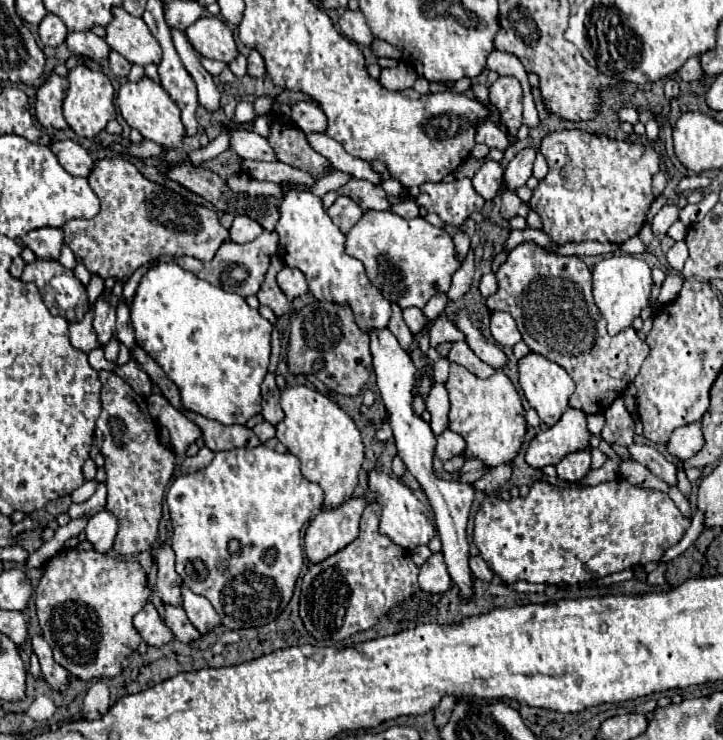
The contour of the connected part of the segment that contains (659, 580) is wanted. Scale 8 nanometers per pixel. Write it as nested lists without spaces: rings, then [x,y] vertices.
[[[659,563],[657,569],[647,575],[647,583],[651,583],[651,585],[663,585],[665,583],[665,569],[667,569],[667,565]]]

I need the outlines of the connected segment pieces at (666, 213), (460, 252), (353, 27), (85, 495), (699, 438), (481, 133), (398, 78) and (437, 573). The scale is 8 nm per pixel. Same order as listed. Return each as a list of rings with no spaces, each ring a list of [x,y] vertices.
[[[665,205],[655,217],[653,217],[653,233],[655,235],[665,235],[667,229],[679,219],[679,205]]]
[[[459,229],[459,231],[453,235],[453,243],[455,243],[455,247],[457,247],[457,257],[459,257],[459,259],[465,259],[465,255],[467,255],[467,251],[469,251],[469,247],[471,247],[469,235]]]
[[[345,9],[345,13],[339,17],[339,23],[337,23],[337,25],[339,25],[341,33],[343,33],[347,39],[351,39],[351,41],[355,41],[355,43],[359,43],[359,45],[371,47],[373,35],[371,35],[369,25],[367,25],[367,21],[365,21],[365,17],[363,17],[361,11]]]
[[[87,481],[87,483],[83,483],[79,489],[75,489],[75,491],[71,493],[73,503],[83,503],[83,501],[87,501],[87,499],[95,493],[95,489],[97,489],[97,481]]]
[[[693,423],[693,425],[683,425],[683,427],[675,429],[667,443],[667,449],[671,455],[675,455],[683,461],[683,459],[689,459],[695,453],[699,453],[703,449],[703,445],[705,445],[703,429],[699,423]]]
[[[485,119],[485,121],[481,121],[481,123],[477,125],[475,143],[485,143],[485,145],[497,147],[497,149],[501,149],[501,151],[505,151],[507,145],[509,145],[505,133],[503,133],[493,121],[489,121],[489,119]]]
[[[399,63],[397,67],[383,69],[381,77],[379,77],[379,83],[389,91],[403,91],[403,89],[413,87],[415,79],[417,79],[415,69],[407,63]]]
[[[433,553],[423,565],[419,573],[419,585],[427,593],[443,593],[451,587],[451,577],[447,573],[443,553]]]

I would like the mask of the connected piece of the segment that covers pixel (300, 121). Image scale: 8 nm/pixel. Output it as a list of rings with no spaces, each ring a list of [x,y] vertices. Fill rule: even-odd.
[[[313,101],[295,103],[291,119],[305,133],[323,133],[327,129],[327,117]]]

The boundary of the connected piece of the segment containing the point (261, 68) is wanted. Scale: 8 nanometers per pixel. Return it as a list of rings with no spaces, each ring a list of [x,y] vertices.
[[[255,49],[249,53],[247,63],[249,63],[249,65],[247,65],[247,75],[249,75],[249,77],[257,79],[257,77],[263,77],[263,75],[265,75],[265,63],[263,63],[261,55],[259,55]]]

